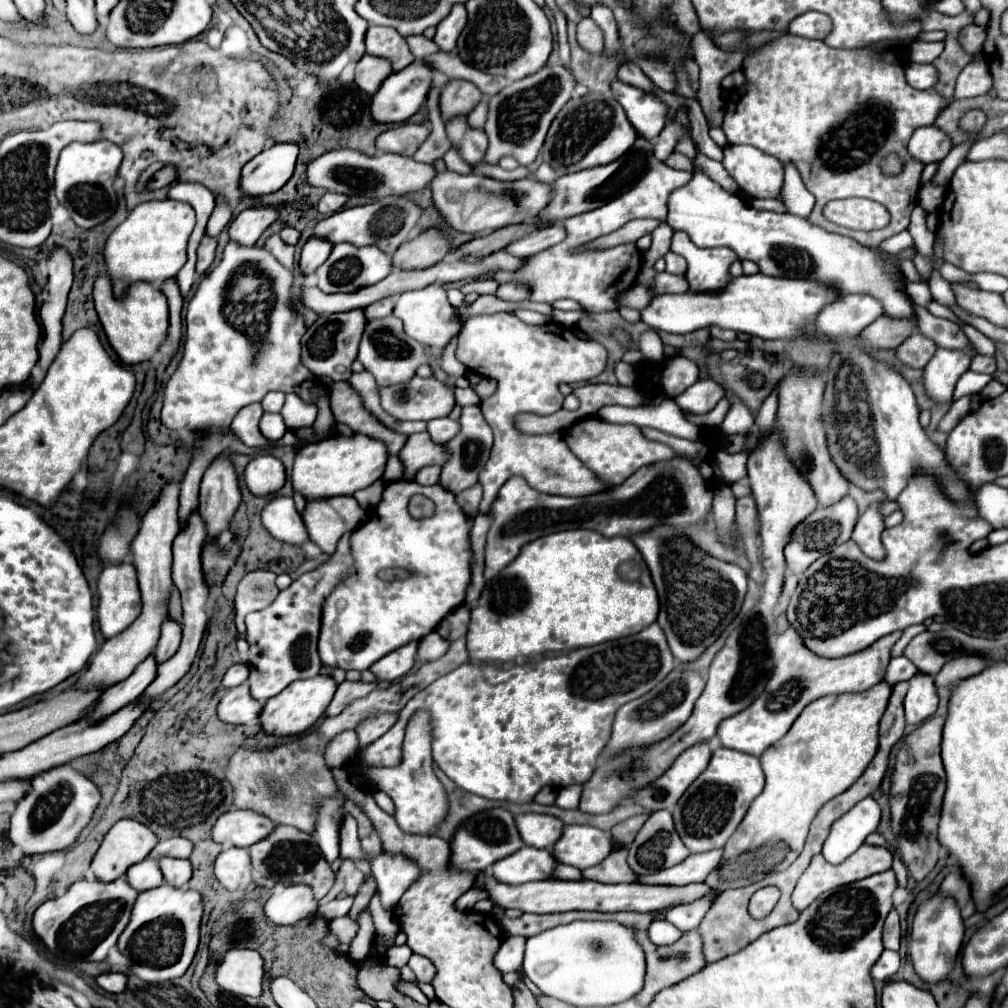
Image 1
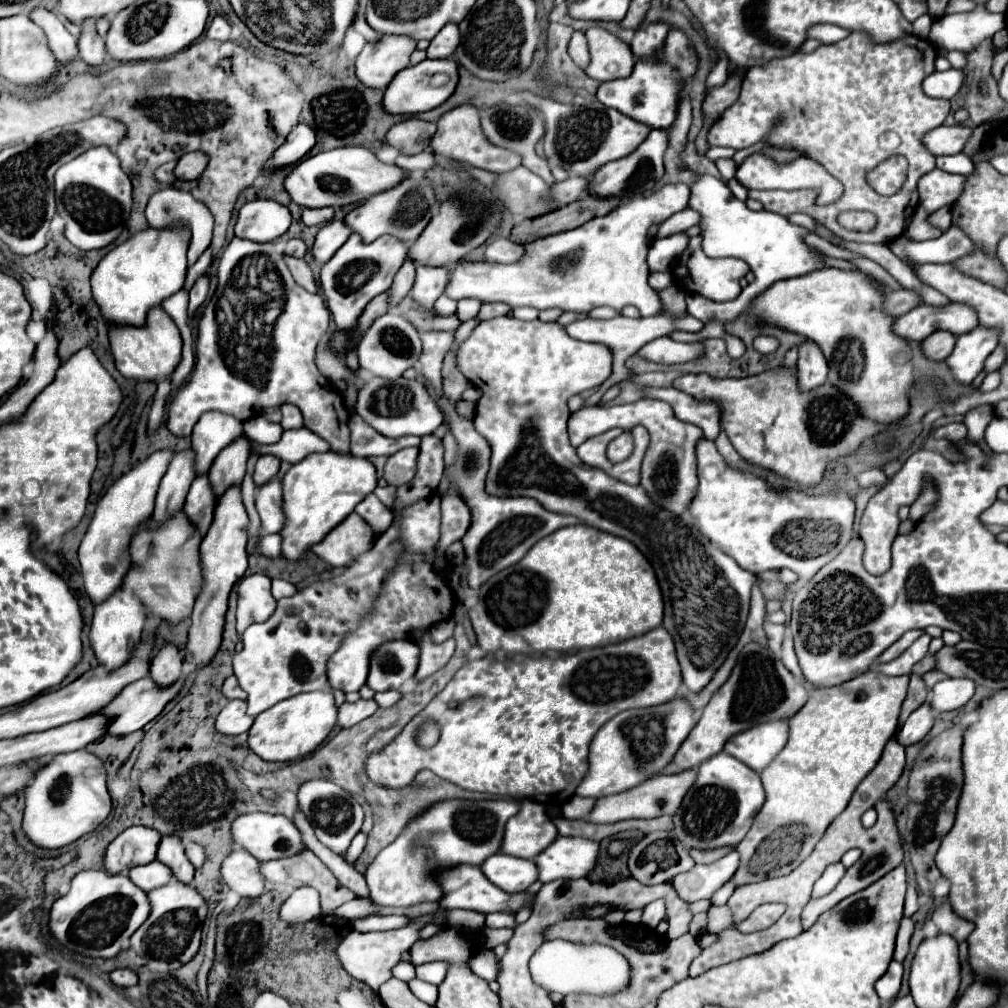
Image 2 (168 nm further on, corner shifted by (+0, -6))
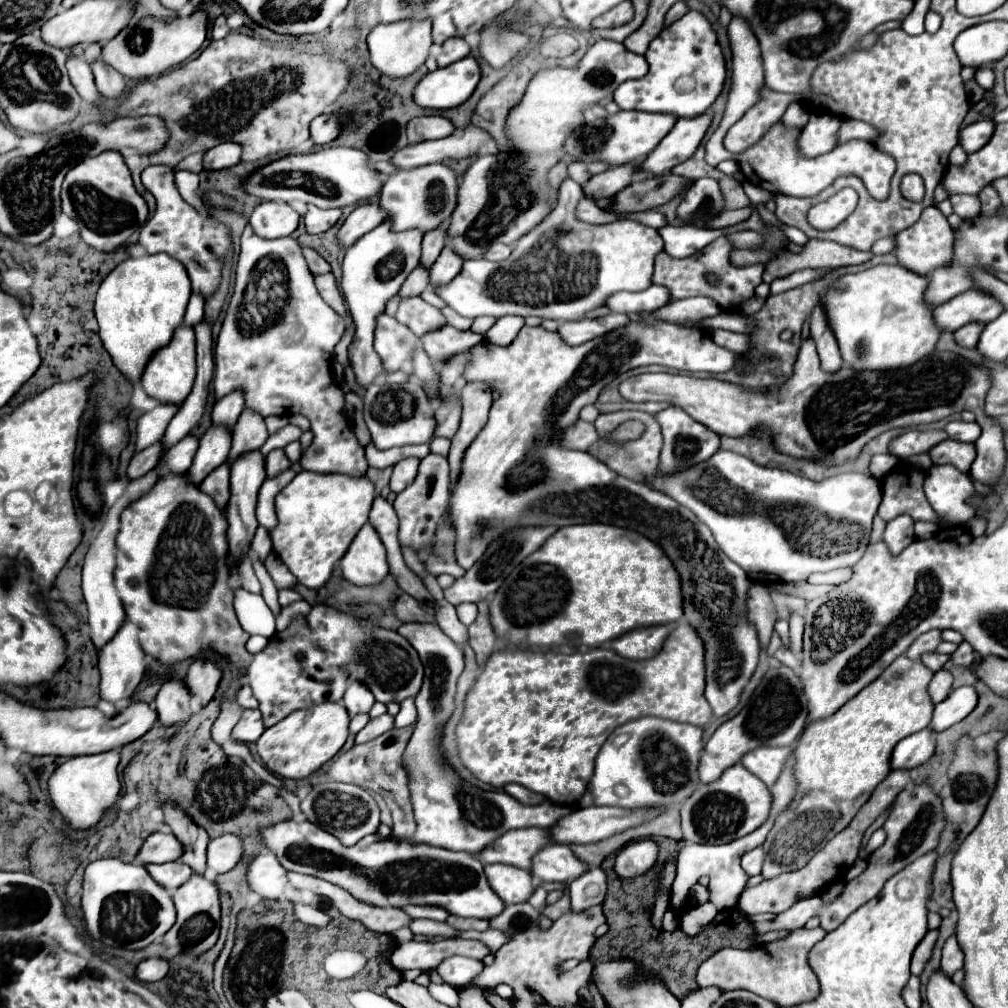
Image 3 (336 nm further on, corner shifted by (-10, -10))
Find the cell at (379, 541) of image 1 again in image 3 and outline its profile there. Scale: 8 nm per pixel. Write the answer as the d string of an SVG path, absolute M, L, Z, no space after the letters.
M349 678L347 682L347 690L345 690L345 696L343 696L343 704L347 708L349 714L357 714L357 712L369 712L371 706L373 706L375 698L373 694L369 692L369 688L357 680L357 678Z

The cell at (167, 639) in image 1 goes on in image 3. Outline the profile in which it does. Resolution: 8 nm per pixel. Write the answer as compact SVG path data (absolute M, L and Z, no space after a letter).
M167 680L163 682L157 698L155 708L159 714L159 722L165 726L181 726L189 720L189 690L183 680Z

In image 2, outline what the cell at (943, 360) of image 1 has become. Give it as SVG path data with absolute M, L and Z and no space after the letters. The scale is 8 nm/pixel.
M977 326L965 336L959 336L955 350L947 358L953 376L963 384L971 384L983 370L987 356L997 348L997 344L999 342L995 340L995 328Z

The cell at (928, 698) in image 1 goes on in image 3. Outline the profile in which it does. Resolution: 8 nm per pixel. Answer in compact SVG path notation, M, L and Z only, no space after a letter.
M927 728L903 738L891 756L891 768L917 768L935 752L935 732Z

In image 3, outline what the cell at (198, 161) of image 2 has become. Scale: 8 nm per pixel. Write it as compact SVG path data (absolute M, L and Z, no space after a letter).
M237 144L215 146L215 148L205 152L205 156L203 156L203 170L215 172L215 170L231 168L231 166L235 166L239 162L239 154L241 154L241 148L237 148Z

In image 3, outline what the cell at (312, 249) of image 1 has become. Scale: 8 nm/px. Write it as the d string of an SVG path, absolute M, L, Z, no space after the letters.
M363 204L357 206L349 218L343 222L343 226L337 232L337 240L341 246L349 248L353 242L357 242L363 234L377 228L385 220L385 212L377 208L377 204Z

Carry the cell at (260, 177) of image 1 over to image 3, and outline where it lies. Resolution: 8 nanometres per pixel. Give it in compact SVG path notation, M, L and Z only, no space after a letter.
M329 114L317 116L309 126L311 144L315 144L315 146L329 144L331 140L337 138L337 128L339 128L339 124L337 124L337 120L333 120L333 116L329 116Z

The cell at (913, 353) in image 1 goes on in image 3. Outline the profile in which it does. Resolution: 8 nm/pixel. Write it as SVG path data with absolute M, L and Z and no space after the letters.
M967 324L955 332L955 342L963 348L973 348L977 344L977 336L981 334L983 324Z

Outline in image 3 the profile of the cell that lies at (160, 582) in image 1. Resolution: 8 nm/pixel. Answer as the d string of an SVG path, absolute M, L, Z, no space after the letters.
M211 426L199 440L199 450L193 458L191 468L187 470L187 478L195 486L199 486L207 474L211 474L217 466L221 466L227 460L229 448L231 448L231 434L223 426Z

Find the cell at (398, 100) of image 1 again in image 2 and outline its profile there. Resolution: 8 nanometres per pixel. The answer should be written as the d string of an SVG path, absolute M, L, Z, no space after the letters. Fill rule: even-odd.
M443 58L443 60L423 60L417 66L409 66L401 70L393 82L387 86L383 106L391 114L417 114L417 112L427 112L437 106L441 106L453 92L459 82L457 74L457 62L453 58ZM435 74L447 74L449 82L447 84L435 84L433 76Z

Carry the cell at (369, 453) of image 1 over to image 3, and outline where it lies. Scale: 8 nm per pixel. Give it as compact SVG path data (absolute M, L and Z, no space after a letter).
M307 470L299 472L295 480L289 486L285 486L275 498L275 508L279 518L277 528L271 532L275 554L283 560L283 564L303 586L307 588L323 586L329 580L335 562L345 554L359 528L367 522L373 498L375 498L375 486L367 476L355 478L347 474L319 474Z

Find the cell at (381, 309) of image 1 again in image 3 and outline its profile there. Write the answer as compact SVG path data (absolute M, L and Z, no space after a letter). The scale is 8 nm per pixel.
M445 224L439 230L435 228L433 232L427 232L423 236L423 252L421 252L419 266L421 268L431 268L431 264L437 260L443 246L445 246Z

